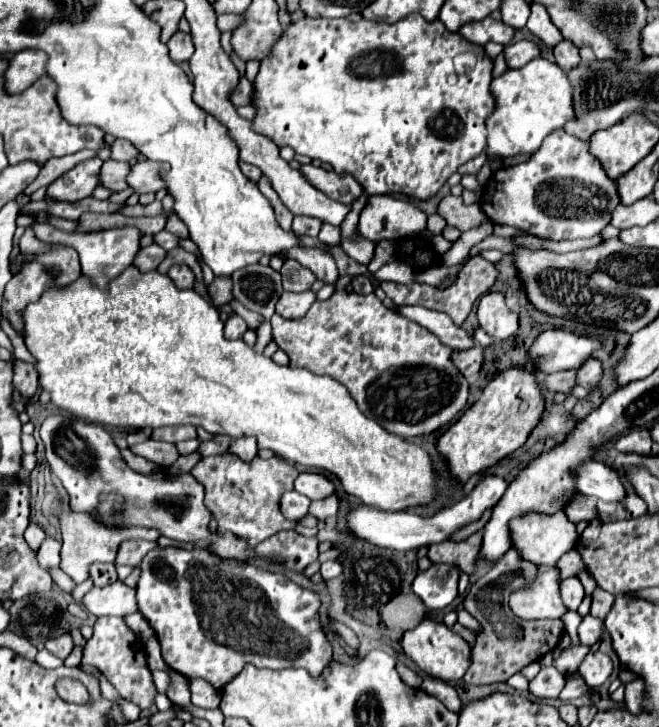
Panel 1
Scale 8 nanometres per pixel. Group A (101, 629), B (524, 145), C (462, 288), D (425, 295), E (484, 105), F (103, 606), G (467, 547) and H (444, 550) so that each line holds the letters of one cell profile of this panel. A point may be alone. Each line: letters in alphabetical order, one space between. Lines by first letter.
A
B
C D
E
F
G H

